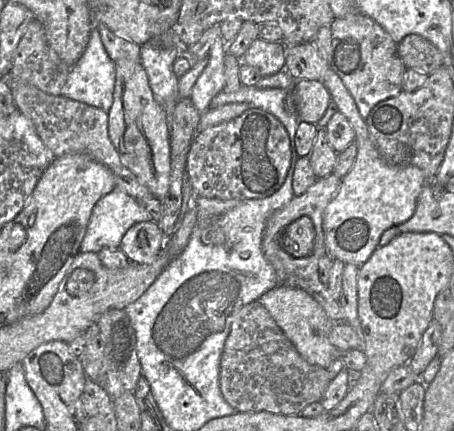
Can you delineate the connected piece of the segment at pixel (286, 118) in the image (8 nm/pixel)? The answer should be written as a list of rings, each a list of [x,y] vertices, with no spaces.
[[[241,86],[235,92],[219,92],[212,100],[209,109],[217,108],[227,103],[247,103],[251,108],[267,108],[273,112],[282,124],[297,132],[301,120],[297,112],[287,110],[287,99],[290,96],[288,89],[281,88],[258,88],[256,86]]]

